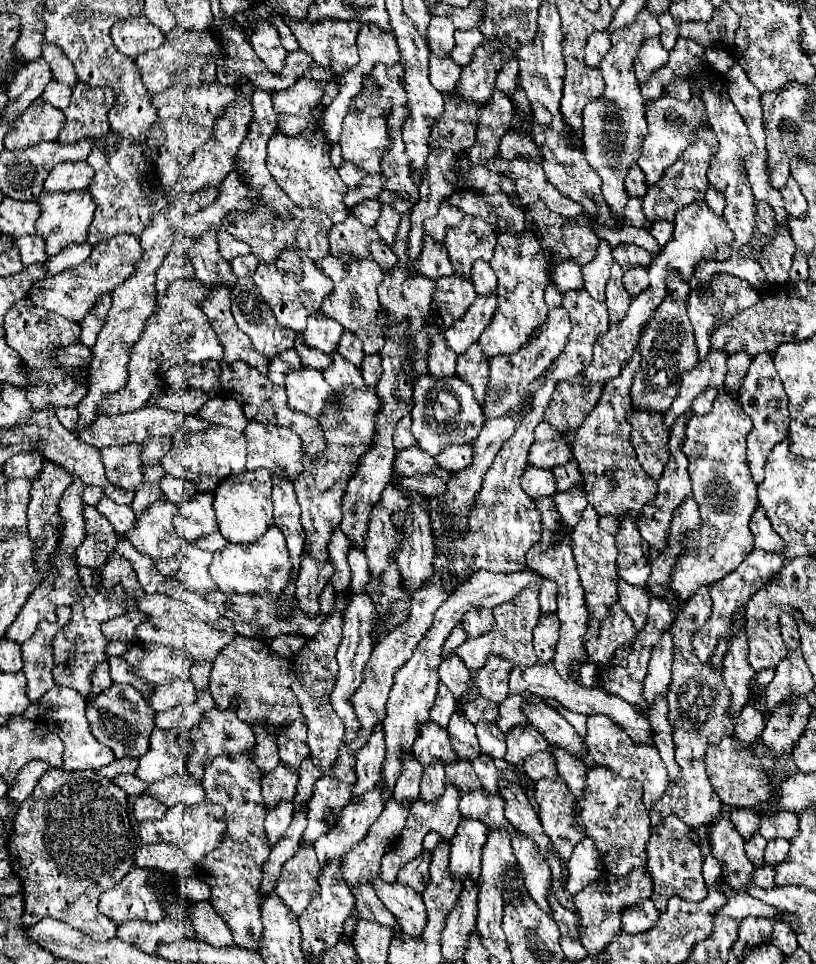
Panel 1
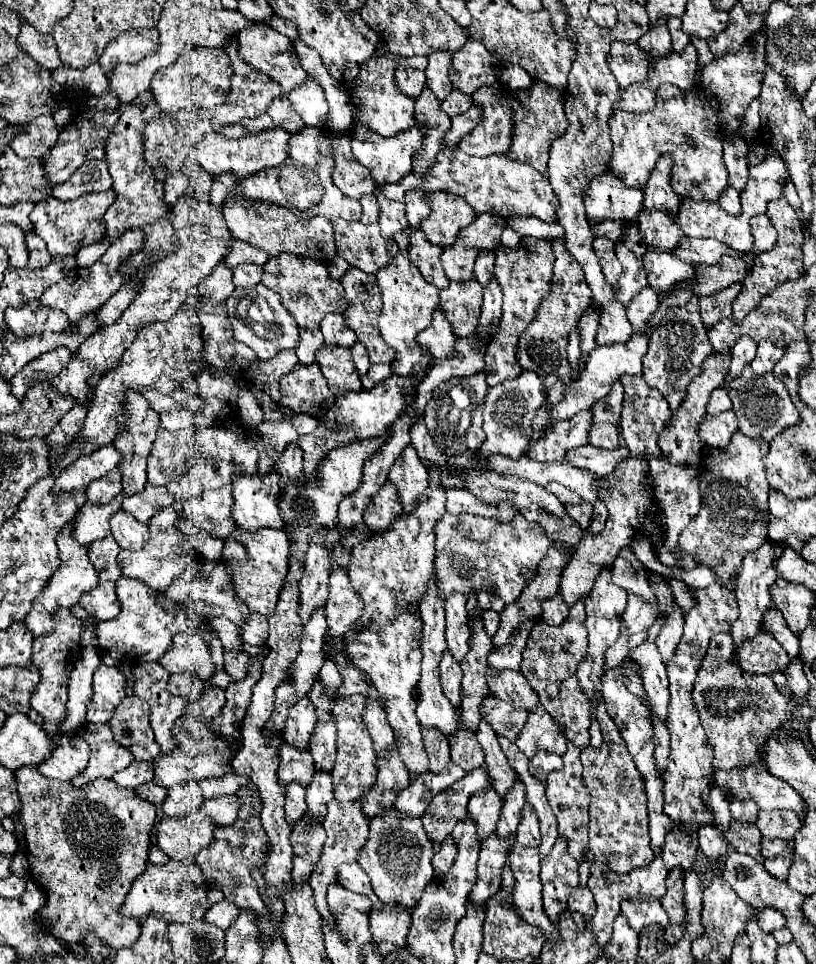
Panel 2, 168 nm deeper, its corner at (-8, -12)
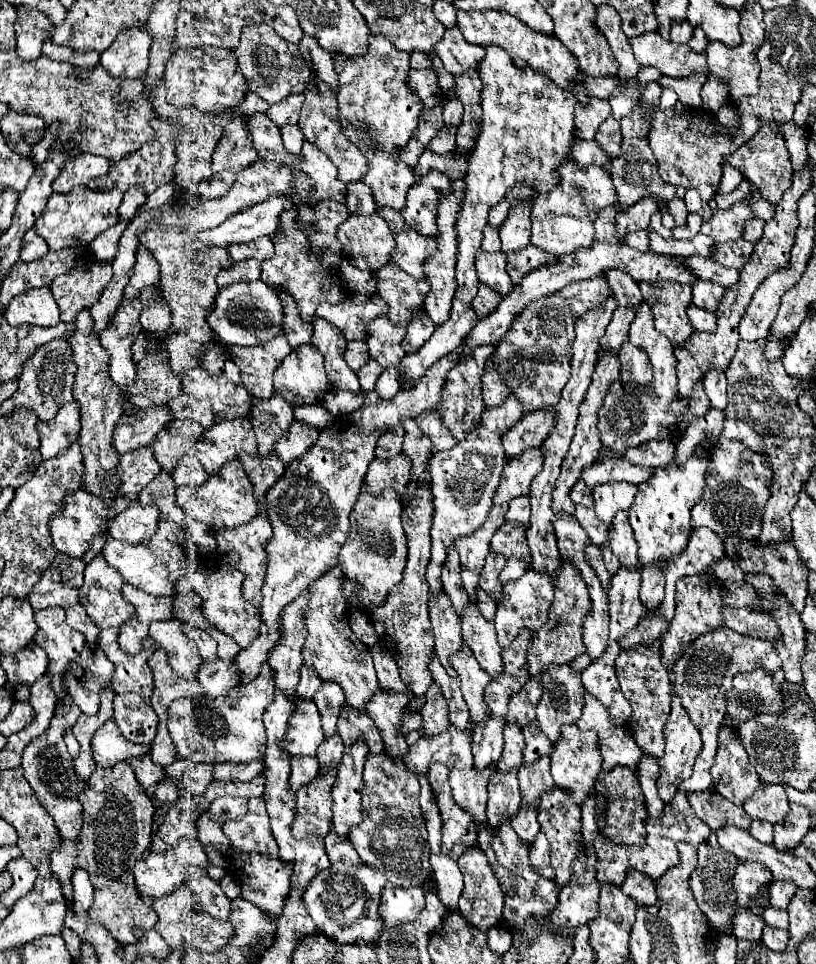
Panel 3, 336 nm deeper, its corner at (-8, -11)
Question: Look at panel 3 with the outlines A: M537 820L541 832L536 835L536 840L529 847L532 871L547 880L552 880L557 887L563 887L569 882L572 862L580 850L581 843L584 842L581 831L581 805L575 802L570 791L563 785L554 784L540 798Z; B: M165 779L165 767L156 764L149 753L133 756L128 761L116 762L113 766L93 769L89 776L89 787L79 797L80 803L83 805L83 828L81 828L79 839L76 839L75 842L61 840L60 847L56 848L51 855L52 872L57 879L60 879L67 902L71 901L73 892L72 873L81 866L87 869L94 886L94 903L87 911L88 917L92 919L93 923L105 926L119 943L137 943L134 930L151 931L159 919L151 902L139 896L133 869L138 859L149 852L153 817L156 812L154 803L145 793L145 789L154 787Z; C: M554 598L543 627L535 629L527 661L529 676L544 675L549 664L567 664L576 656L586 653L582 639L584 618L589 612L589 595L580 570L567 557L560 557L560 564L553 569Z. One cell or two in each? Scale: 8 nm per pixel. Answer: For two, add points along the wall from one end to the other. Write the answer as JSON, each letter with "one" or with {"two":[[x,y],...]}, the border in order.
{"A":{"two":[[541,830],[548,840],[548,857],[554,871],[554,880]]},"B":{"two":[[128,761],[138,783],[144,789]]},"C":"one"}

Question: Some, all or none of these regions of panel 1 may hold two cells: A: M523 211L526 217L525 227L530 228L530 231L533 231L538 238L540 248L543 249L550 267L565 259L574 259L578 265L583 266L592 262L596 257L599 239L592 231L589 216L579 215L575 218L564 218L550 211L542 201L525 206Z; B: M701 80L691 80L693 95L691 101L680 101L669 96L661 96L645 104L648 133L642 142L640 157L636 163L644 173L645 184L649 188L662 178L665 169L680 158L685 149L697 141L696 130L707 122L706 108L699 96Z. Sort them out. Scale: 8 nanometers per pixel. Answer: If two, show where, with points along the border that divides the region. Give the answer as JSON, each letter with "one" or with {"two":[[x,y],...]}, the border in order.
{"A":"one","B":"one"}

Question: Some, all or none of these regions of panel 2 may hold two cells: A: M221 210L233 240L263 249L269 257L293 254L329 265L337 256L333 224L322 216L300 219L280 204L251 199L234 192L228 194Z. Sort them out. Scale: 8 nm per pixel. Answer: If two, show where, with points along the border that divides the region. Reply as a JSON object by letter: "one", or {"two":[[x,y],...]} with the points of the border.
{"A":"one"}

